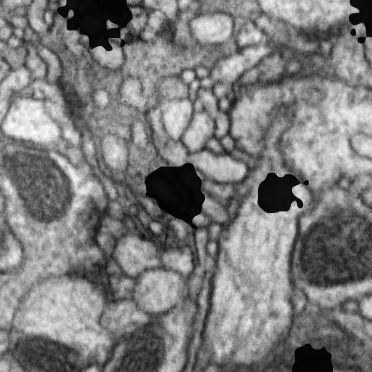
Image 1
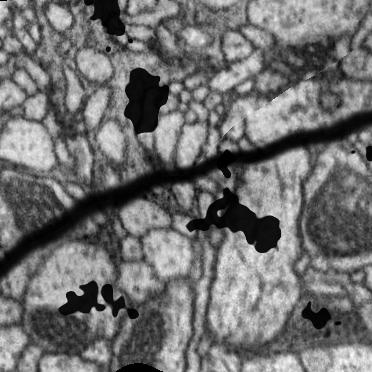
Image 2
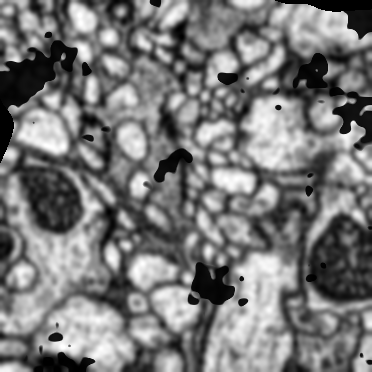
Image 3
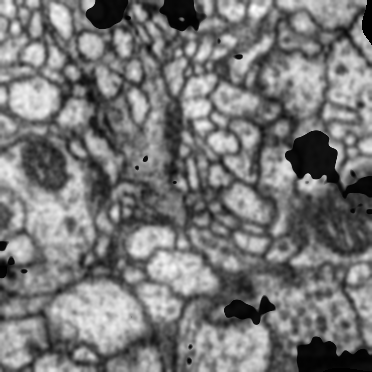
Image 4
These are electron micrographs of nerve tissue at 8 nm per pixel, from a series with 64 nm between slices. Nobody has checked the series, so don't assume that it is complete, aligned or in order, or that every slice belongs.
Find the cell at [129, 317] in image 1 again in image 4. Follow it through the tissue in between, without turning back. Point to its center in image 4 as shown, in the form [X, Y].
[163, 309]

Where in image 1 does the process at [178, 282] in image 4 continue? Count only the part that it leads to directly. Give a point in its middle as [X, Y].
[155, 291]

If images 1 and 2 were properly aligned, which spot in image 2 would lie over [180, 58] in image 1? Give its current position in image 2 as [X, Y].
[168, 69]

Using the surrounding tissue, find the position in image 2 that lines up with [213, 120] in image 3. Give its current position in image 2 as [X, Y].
[194, 119]

